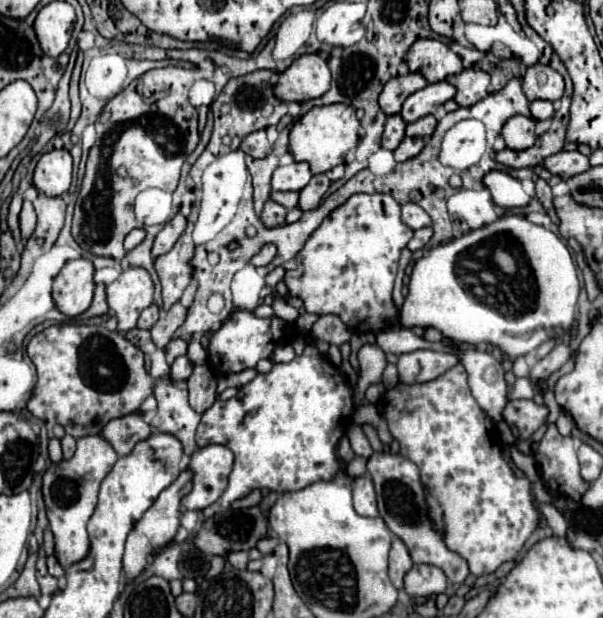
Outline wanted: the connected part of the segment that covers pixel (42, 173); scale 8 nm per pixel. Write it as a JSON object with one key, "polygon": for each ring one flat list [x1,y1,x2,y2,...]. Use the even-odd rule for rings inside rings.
{"polygon":[[66,148,42,154,34,170,34,186,46,196,62,196,72,182,72,156]]}

